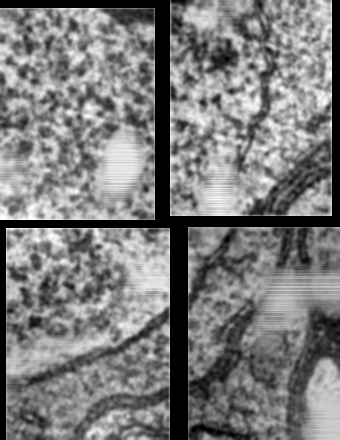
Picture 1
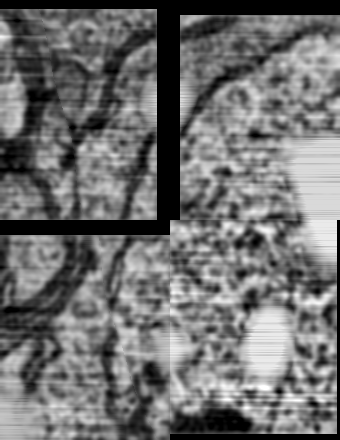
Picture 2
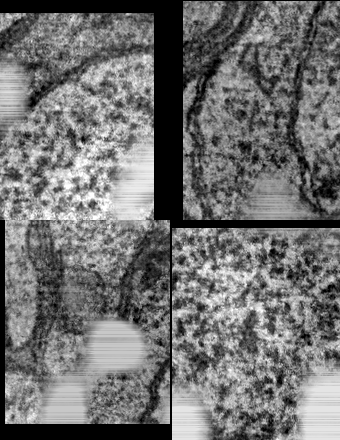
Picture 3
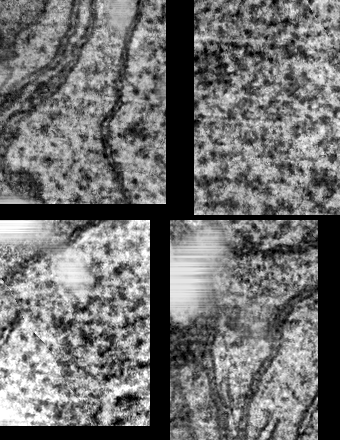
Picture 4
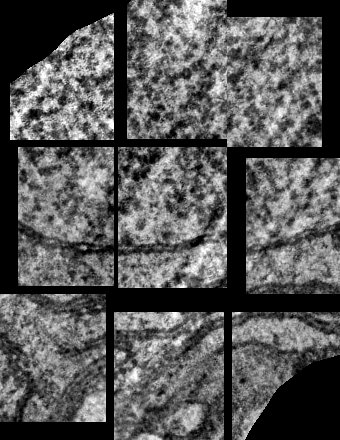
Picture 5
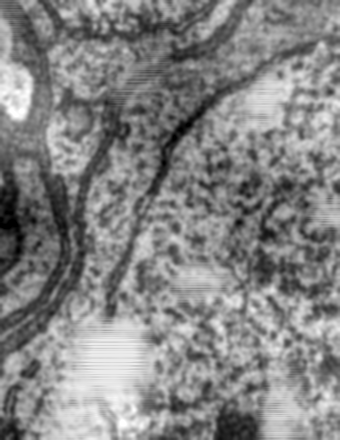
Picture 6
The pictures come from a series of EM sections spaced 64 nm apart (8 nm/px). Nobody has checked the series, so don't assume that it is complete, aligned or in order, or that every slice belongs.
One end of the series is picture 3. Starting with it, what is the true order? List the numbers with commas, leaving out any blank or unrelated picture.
3, 2, 1, 6, 4, 5

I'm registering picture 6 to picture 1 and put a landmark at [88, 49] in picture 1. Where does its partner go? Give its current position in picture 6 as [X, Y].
[261, 373]

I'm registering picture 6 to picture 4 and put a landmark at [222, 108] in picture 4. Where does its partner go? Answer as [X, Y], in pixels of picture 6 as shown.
[182, 340]

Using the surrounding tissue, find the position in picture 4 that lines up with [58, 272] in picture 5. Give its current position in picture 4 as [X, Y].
[0, 299]

